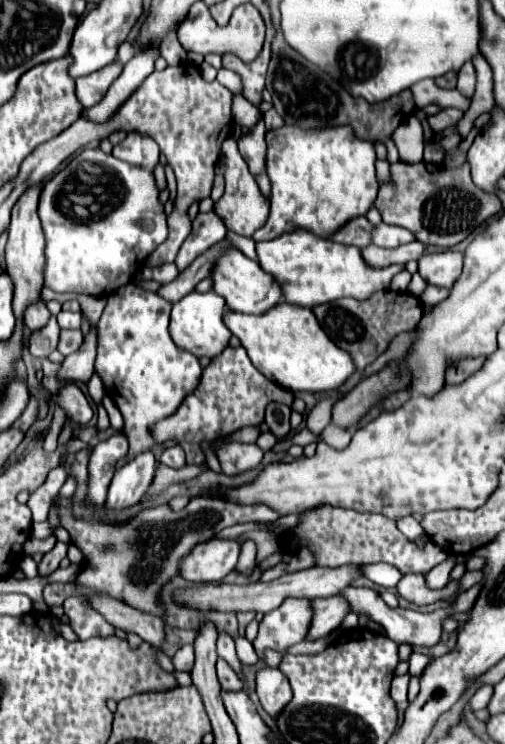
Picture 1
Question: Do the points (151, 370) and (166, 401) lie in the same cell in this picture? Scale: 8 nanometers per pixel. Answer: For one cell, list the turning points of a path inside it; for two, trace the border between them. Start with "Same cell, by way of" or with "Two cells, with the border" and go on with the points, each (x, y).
Same cell, by way of (158, 386)

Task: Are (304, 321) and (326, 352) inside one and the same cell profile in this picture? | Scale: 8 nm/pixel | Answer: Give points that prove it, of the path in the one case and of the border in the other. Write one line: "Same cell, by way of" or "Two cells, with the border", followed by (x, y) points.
Same cell, by way of (309, 337)

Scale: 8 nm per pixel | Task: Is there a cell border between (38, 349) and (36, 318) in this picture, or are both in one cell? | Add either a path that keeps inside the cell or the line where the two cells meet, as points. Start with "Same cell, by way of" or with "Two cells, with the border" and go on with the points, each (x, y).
Two cells, with the border (31, 332), (36, 332), (39, 331), (41, 328), (44, 328), (45, 324), (48, 324), (48, 321), (51, 319), (51, 316)

